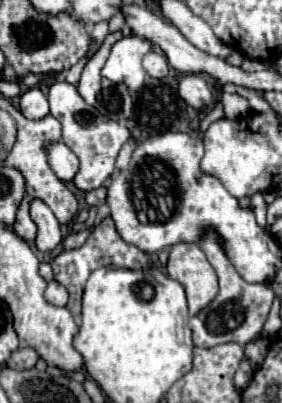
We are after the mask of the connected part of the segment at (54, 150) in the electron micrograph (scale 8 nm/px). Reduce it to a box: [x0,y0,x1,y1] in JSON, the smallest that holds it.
[49,141,79,183]

